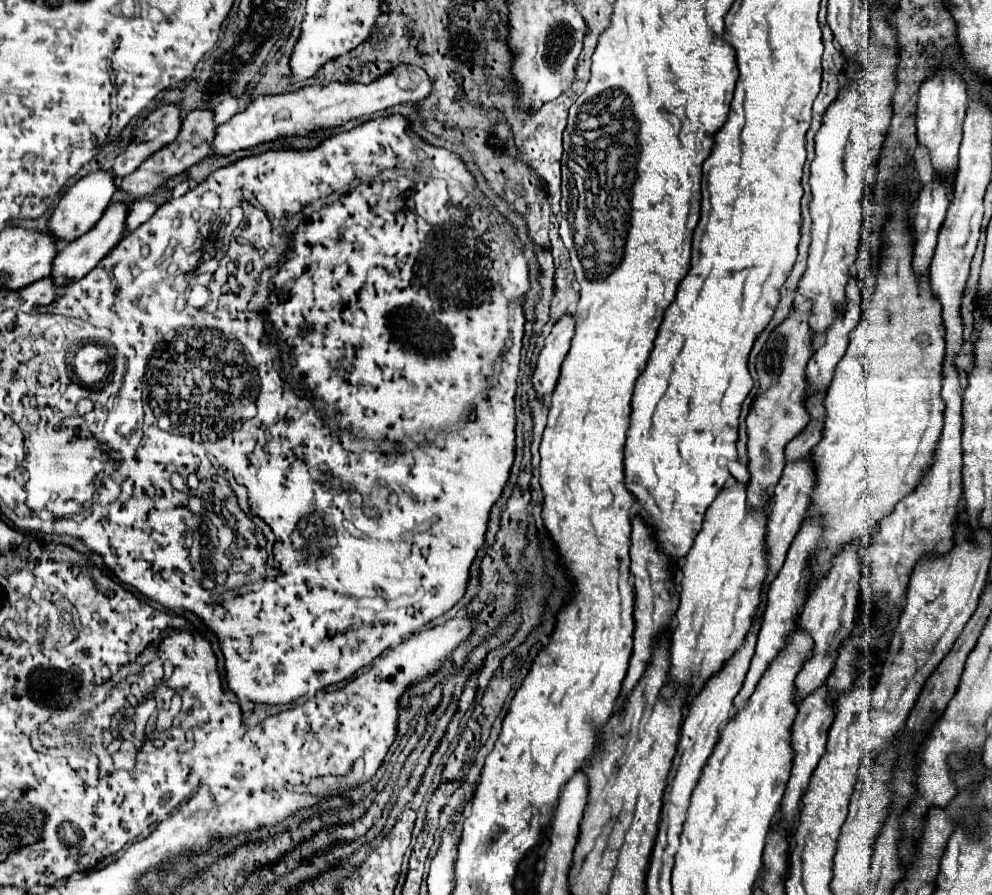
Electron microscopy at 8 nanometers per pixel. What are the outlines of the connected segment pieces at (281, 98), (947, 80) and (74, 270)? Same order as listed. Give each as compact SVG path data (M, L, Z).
M399 64L397 68L385 72L371 84L329 82L329 84L303 86L287 94L257 96L241 114L235 114L229 122L217 128L217 142L213 142L213 152L225 156L235 150L251 148L281 136L307 136L313 130L341 126L347 120L381 112L395 104L421 102L431 94L431 90L433 90L433 82L423 68L413 64Z
M941 70L933 78L925 80L919 90L917 102L917 142L929 150L931 166L939 178L951 178L957 172L957 154L963 138L963 120L967 110L967 90L961 76L951 70Z
M111 202L101 218L101 222L97 222L97 226L93 226L93 230L89 230L87 234L83 234L81 238L69 242L59 254L57 254L57 262L53 262L53 280L59 286L65 286L69 282L75 282L77 278L83 278L85 274L89 274L89 270L93 270L93 266L97 266L97 262L101 258L105 258L105 254L109 254L109 250L113 250L113 246L117 246L117 242L125 236L127 232L127 216L129 216L129 208L127 204L123 206L121 202Z

